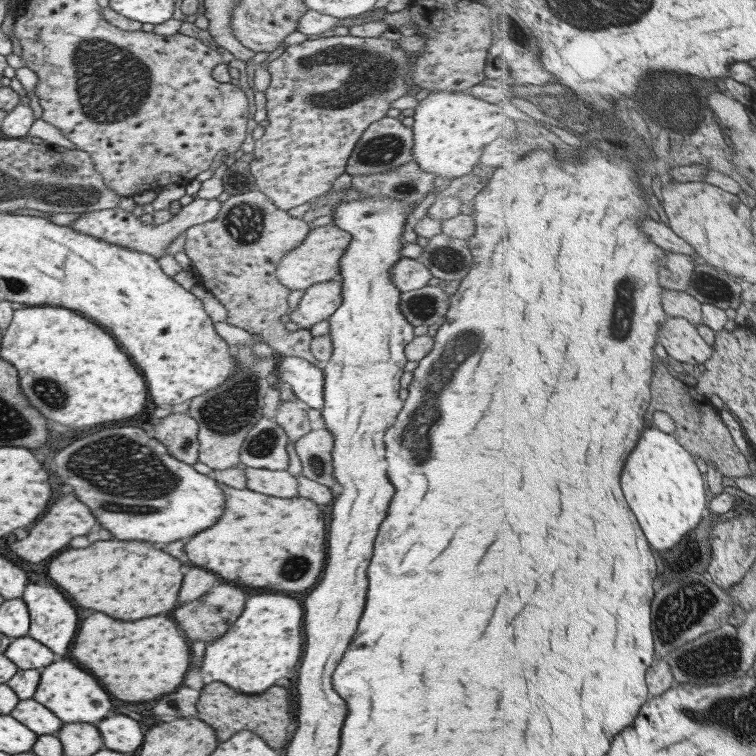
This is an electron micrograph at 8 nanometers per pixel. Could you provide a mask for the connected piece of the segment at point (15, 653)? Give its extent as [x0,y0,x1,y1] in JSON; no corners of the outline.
[3,635,54,670]

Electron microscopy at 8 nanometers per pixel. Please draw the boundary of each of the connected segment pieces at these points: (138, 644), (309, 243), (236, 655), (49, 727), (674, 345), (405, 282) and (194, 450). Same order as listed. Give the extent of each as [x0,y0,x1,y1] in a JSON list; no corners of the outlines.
[[70,612,190,702],[275,224,351,290],[200,594,304,695],[9,698,63,736],[659,316,716,365],[391,257,432,292],[154,414,199,465]]

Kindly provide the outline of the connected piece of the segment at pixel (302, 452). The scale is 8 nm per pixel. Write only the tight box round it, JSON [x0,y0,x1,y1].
[295,429,333,487]

